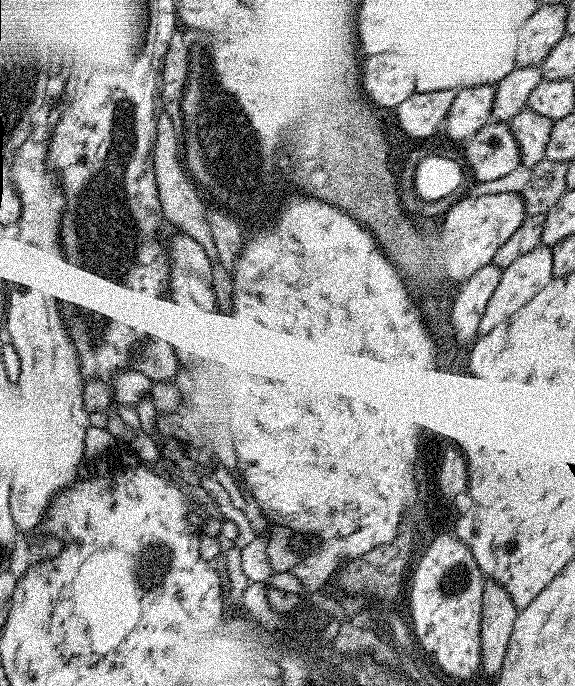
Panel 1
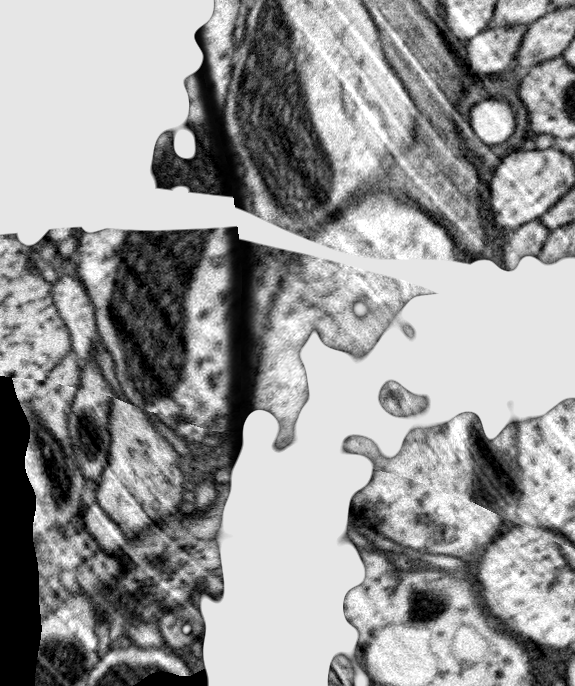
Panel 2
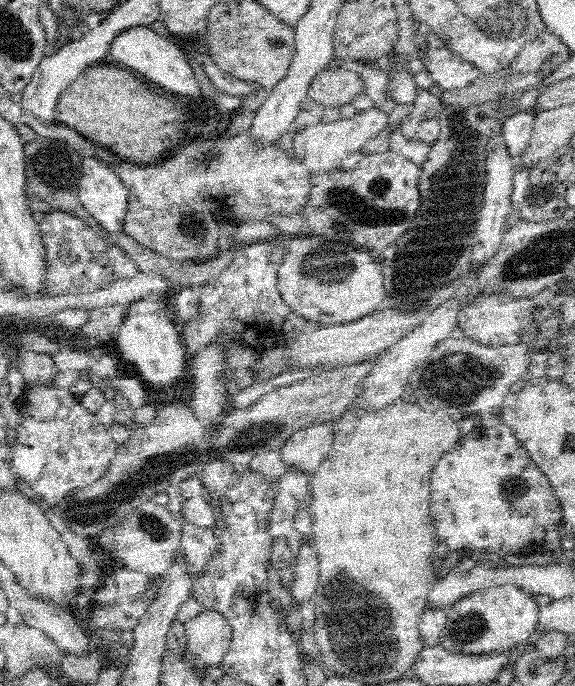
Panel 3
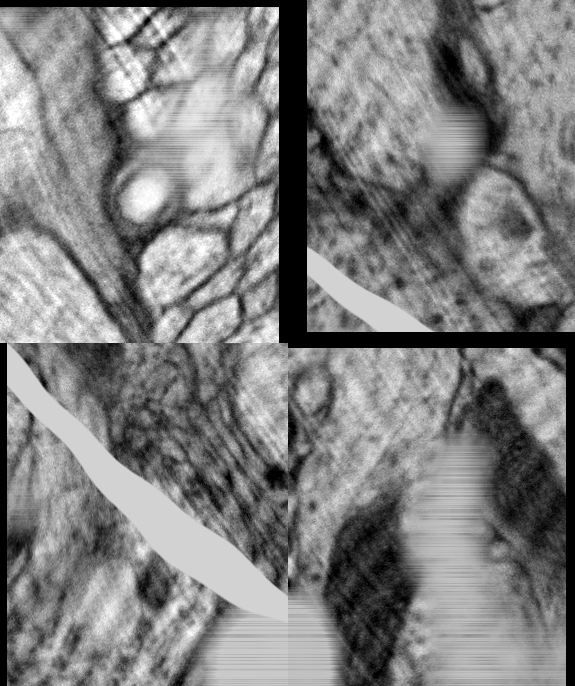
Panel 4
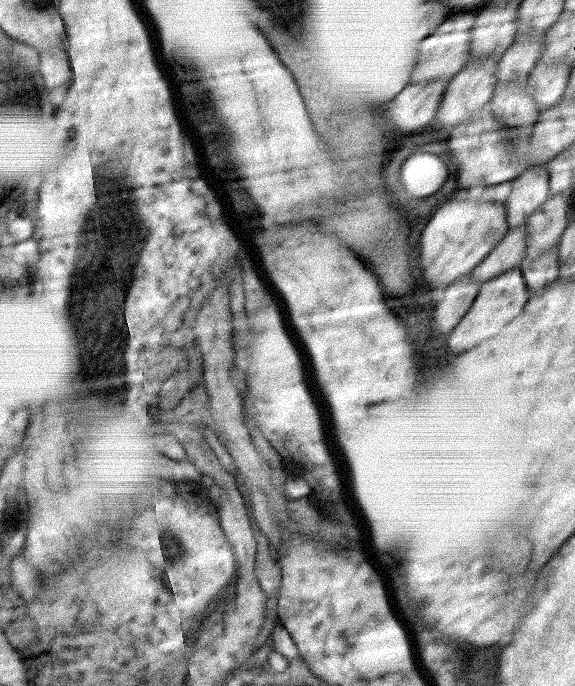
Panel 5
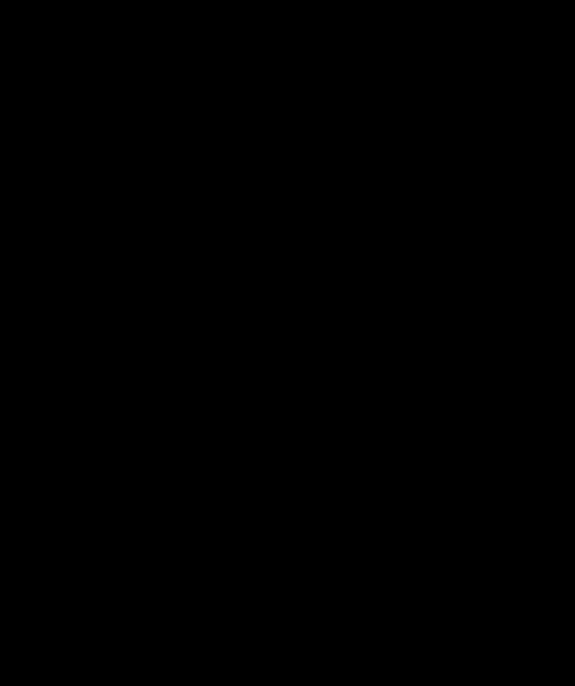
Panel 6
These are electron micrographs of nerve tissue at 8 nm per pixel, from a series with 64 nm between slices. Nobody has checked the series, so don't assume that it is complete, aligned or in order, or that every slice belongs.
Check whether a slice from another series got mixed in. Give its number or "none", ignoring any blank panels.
3

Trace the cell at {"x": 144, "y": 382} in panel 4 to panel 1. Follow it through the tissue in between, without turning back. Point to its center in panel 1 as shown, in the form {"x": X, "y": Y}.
{"x": 128, "y": 386}

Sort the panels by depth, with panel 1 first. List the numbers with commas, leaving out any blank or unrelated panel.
1, 4, 5, 2

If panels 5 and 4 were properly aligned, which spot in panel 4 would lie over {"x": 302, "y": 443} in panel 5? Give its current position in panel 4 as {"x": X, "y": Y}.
{"x": 284, "y": 454}

